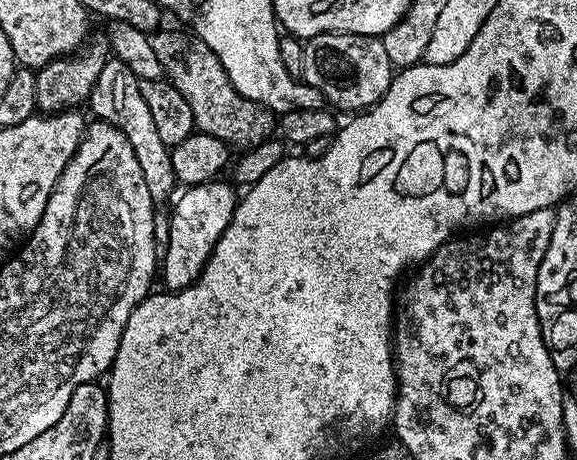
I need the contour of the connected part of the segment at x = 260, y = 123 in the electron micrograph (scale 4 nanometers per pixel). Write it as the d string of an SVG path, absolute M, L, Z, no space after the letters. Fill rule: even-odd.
M184 29L164 30L157 30L151 36L154 54L158 61L162 61L162 69L168 82L175 85L182 97L186 97L190 113L194 113L196 130L218 137L232 149L249 149L268 139L274 131L273 112L260 103L242 97L238 89L234 89L230 77L226 77L210 45Z

